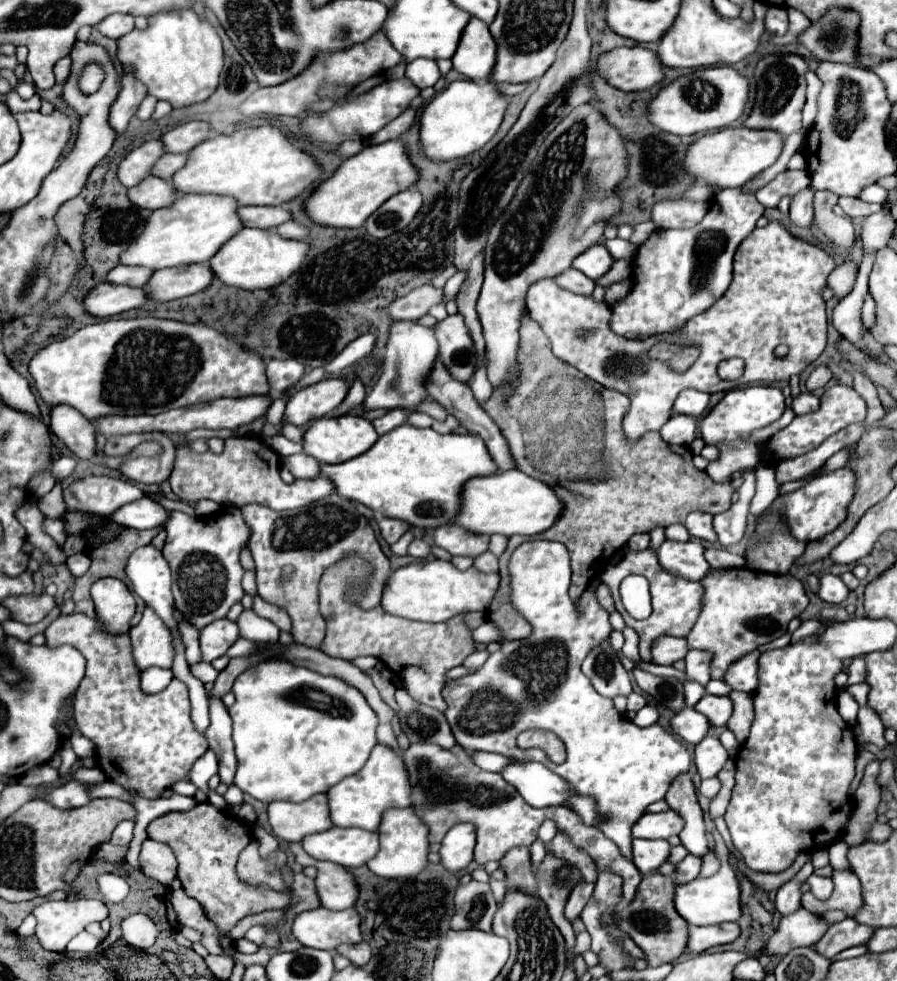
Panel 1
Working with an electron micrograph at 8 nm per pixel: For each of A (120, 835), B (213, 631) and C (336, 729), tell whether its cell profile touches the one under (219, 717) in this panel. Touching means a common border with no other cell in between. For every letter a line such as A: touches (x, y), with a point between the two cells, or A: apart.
A: apart
B: apart
C: touches (233, 746)

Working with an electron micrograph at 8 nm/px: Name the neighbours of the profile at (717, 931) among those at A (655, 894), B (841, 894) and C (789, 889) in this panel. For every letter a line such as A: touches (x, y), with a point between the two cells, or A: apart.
A: touches (687, 938)
B: apart
C: apart

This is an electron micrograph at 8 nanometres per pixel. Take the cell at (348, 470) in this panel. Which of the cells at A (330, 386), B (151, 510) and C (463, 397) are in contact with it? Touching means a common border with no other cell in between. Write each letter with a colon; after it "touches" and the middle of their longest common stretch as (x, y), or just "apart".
A: apart
B: apart
C: touches (486, 449)

